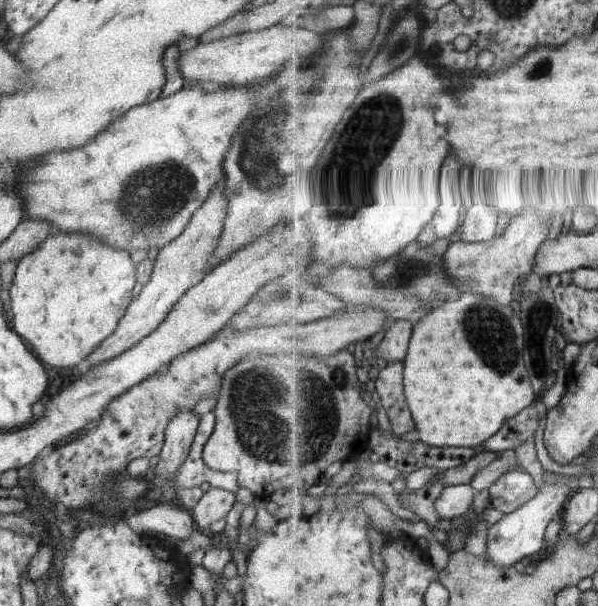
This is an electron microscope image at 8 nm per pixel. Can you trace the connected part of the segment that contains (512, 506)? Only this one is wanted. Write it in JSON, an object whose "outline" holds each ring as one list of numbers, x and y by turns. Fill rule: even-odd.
{"outline":[[515,470,490,487,490,500,495,509,510,515,533,501,542,489,533,474]]}

